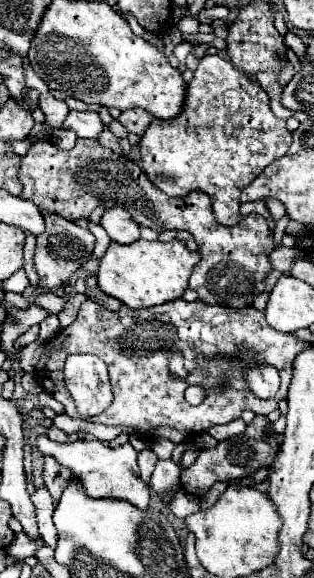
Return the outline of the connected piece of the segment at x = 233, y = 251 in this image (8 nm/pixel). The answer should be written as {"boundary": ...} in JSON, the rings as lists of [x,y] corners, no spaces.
{"boundary":[[[78,138],[76,146],[68,152],[60,150],[52,142],[36,142],[22,158],[18,172],[22,182],[20,198],[32,200],[38,208],[56,212],[66,220],[80,220],[92,214],[94,208],[126,208],[130,216],[156,232],[186,230],[194,236],[202,260],[194,266],[190,276],[190,288],[198,292],[206,304],[220,304],[228,308],[248,308],[254,298],[266,290],[264,278],[272,272],[268,254],[274,250],[274,238],[268,222],[250,214],[236,226],[222,226],[216,222],[208,194],[190,192],[186,198],[170,198],[150,184],[138,164],[122,154],[102,148],[98,140]]]}

